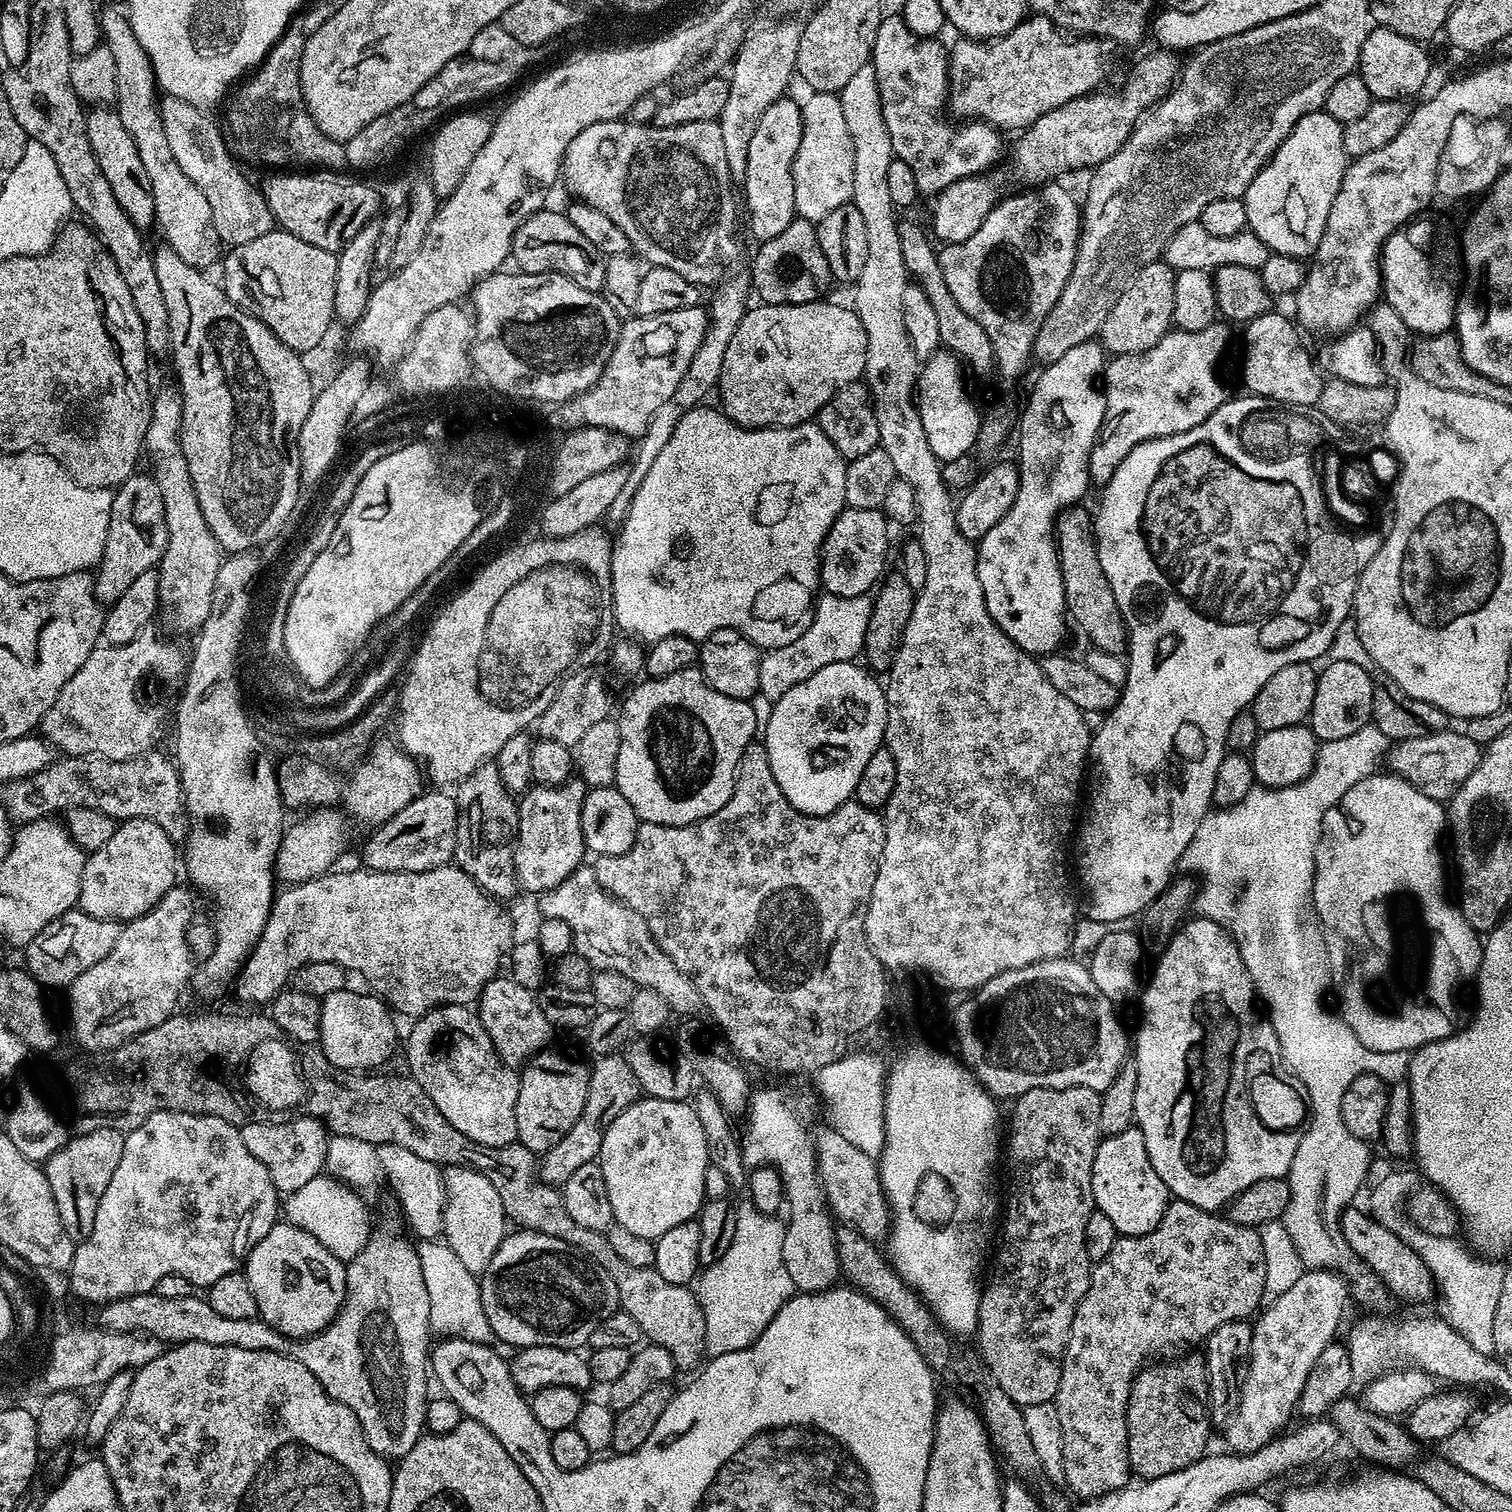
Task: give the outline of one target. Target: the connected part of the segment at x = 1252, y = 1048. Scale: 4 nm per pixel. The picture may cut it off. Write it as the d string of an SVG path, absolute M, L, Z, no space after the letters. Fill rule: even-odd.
M1203 918L1192 919L1185 919L1165 943L1169 944L1165 946L1164 953L1156 964L1156 973L1142 996L1136 1036L1134 1032L1134 1063L1138 1074L1138 1090L1134 1094L1134 1124L1144 1135L1146 1154L1154 1170L1158 1170L1158 1178L1166 1182L1169 1193L1177 1200L1185 1200L1207 1212L1216 1212L1231 1205L1236 1196L1242 1194L1242 1190L1254 1186L1254 1182L1262 1182L1262 1178L1287 1177L1290 1162L1294 1162L1294 1150L1298 1150L1298 1142L1302 1142L1302 1134L1308 1127L1310 1109L1306 1086L1298 1082L1298 1078L1288 1071L1280 1059L1280 1043L1274 1034L1272 1023L1258 1007L1256 988L1252 985L1234 938L1226 929L1218 926L1218 922Z

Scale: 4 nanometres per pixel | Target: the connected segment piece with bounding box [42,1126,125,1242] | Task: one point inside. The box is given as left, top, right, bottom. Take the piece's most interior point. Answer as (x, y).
(78, 1174)

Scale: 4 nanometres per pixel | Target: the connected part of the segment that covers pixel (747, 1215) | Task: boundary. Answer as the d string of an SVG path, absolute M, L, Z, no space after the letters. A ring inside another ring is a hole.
M750 1202L739 1205L736 1208L734 1242L730 1242L730 1250L726 1250L726 1254L722 1254L718 1262L707 1265L699 1273L698 1299L706 1318L706 1352L709 1357L750 1347L762 1334L762 1330L770 1326L774 1314L778 1314L778 1310L782 1310L782 1306L793 1296L790 1274L786 1274L786 1266L782 1260L785 1225L778 1221L776 1216L759 1212Z

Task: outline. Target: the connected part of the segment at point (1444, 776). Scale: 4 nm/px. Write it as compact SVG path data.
M1445 730L1431 732L1422 738L1406 738L1397 740L1389 747L1386 757L1386 768L1396 776L1401 776L1411 787L1422 790L1424 796L1429 796L1441 802L1451 801L1452 795L1474 774L1482 755L1481 745L1470 742L1463 731Z

